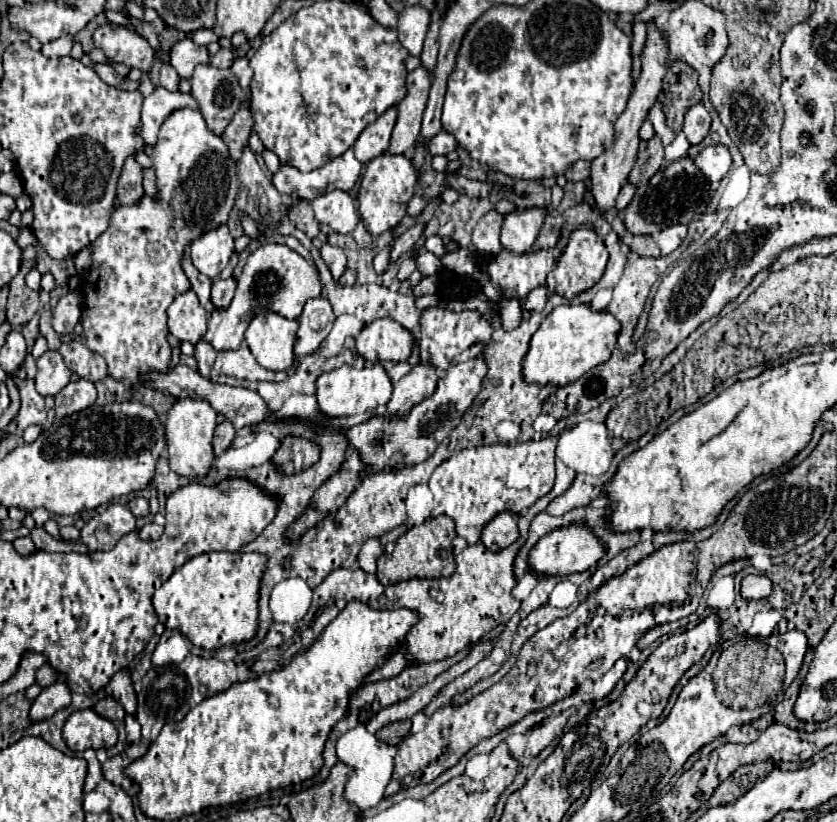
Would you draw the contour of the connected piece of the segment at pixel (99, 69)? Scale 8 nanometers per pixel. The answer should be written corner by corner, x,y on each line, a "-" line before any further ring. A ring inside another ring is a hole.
95,63
93,70
106,84
114,87
119,85
120,78
116,75
116,72
111,65

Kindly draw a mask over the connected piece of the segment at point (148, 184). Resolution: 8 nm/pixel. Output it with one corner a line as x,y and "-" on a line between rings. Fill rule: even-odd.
144,169
142,171
142,183
144,183
144,191
148,193
148,195
156,195
156,175
154,175
154,171
152,169

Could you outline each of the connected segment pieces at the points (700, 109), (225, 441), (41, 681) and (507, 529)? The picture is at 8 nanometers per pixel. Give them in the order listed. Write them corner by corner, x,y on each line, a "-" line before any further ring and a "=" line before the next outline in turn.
698,103
690,107
684,115
684,127
682,127
688,141
692,145
698,145
708,135
708,129
710,129
710,113
704,109
704,105
=
224,421
222,425
216,427
216,433
214,433
214,439
212,439
212,447
214,447
214,455
220,457
232,443
236,431
234,431
234,425
230,421
=
44,663
44,665
36,671
36,683
38,683
40,687
52,685
56,679
58,679
58,673
56,673
48,663
=
508,511
498,513
490,523
486,523
480,539
490,551
500,551
510,543
514,543
518,539
518,527
514,515

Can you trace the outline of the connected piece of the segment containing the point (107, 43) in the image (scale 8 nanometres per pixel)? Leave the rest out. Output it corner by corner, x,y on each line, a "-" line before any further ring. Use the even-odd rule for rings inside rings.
100,25
96,29
96,33
104,31
104,37
100,33
100,39
94,41
94,45
98,49
102,49
112,63
122,63
130,69
140,69
144,75
148,75
152,71
156,53
146,37
142,37
136,31
130,31
126,27
124,29
108,29
108,33
102,27
104,25

